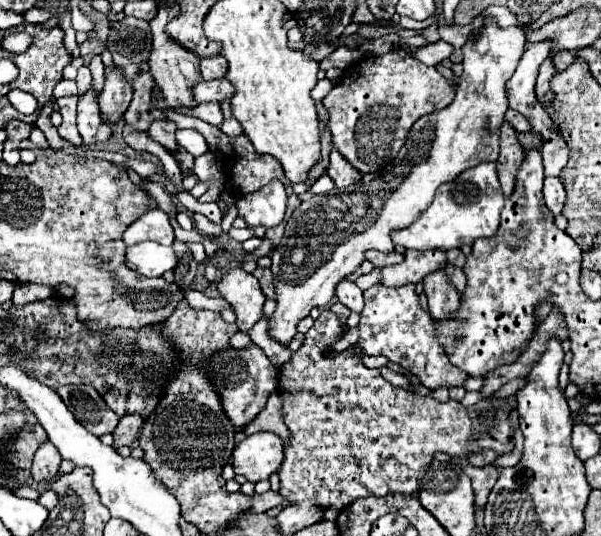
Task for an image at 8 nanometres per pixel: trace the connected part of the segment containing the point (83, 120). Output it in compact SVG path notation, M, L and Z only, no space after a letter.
M91 89L83 97L79 97L77 129L85 145L107 143L111 137L109 125L101 125L101 115L97 113L97 97Z

